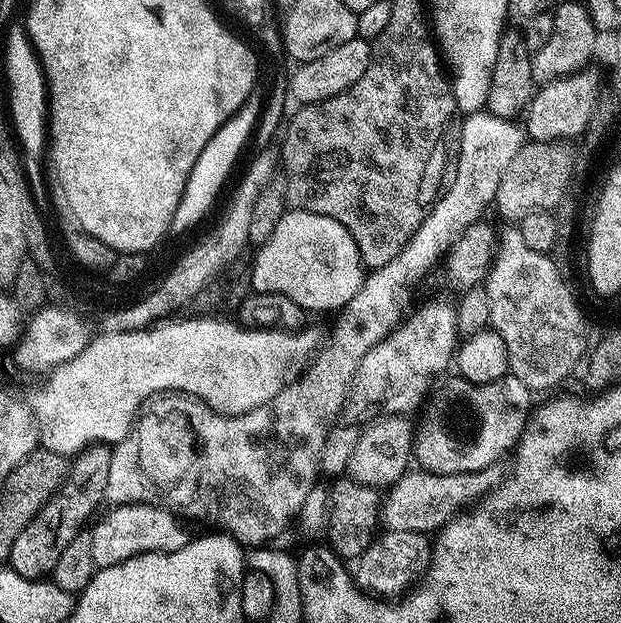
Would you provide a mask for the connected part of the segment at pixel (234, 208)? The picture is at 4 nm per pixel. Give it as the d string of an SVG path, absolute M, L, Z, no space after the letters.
M277 150L260 152L251 161L246 176L239 181L238 188L235 189L234 196L231 197L230 204L222 215L222 220L211 229L210 235L204 236L191 251L184 252L175 261L174 268L170 267L166 271L168 275L166 283L163 283L150 299L138 304L134 310L115 315L114 321L106 323L107 330L109 332L144 331L148 327L155 326L159 321L166 321L177 316L179 314L177 311L181 307L189 308L190 302L196 297L196 293L200 293L200 289L204 289L213 279L218 278L227 267L237 264L238 254L250 243L248 228L252 222L252 208L256 206L256 197L260 197L264 185L268 185L268 181L275 178L279 167L280 155Z

